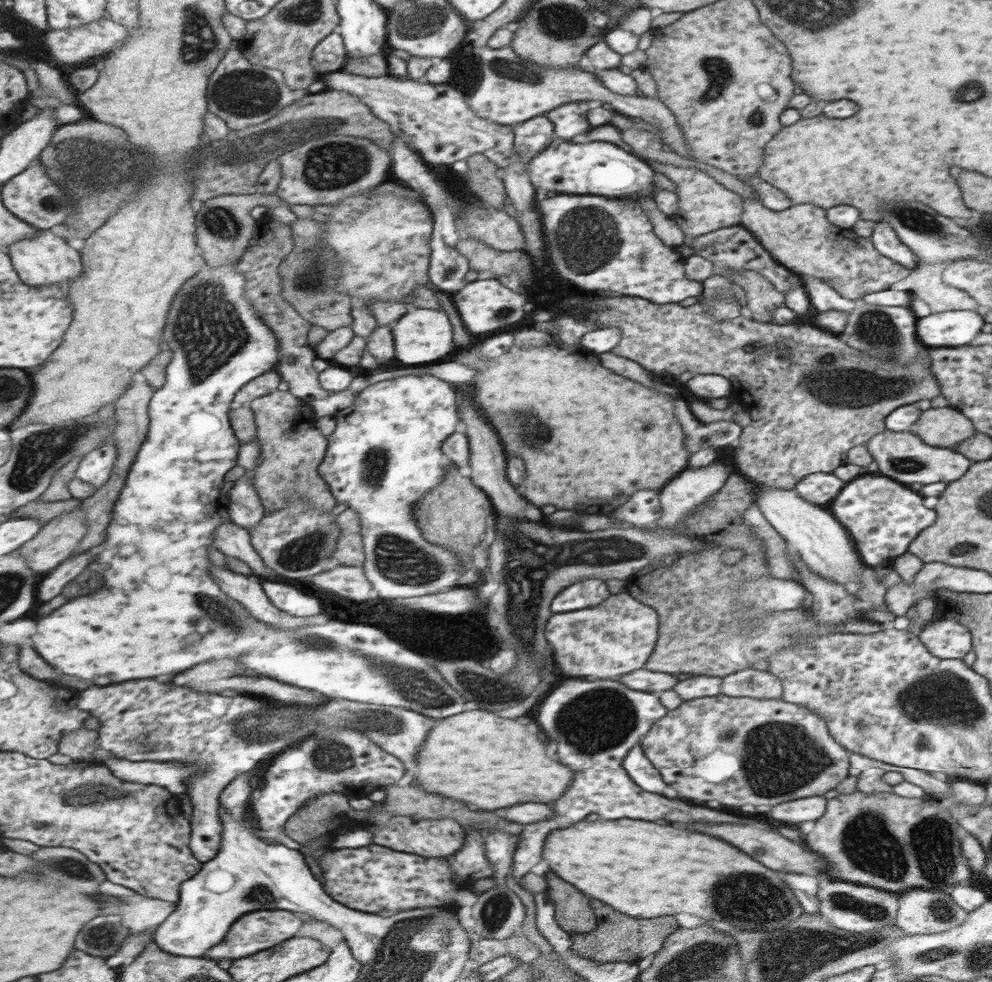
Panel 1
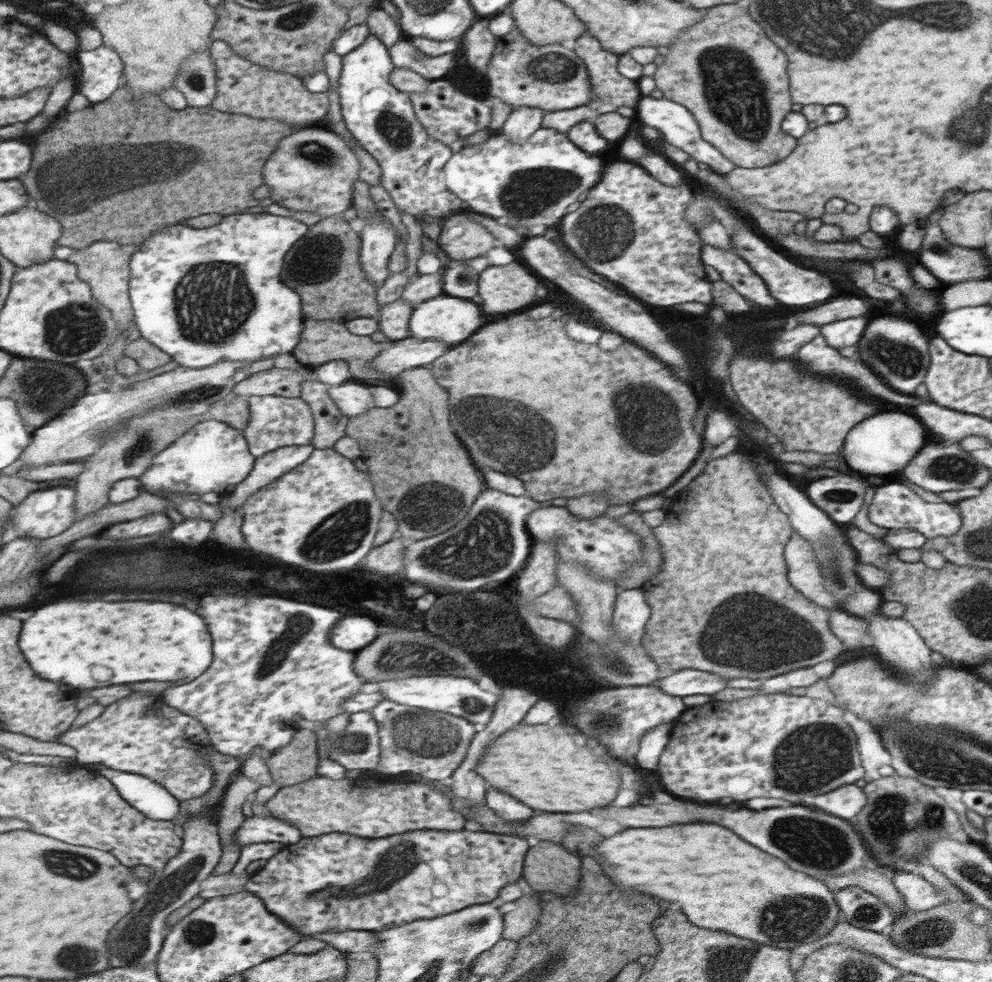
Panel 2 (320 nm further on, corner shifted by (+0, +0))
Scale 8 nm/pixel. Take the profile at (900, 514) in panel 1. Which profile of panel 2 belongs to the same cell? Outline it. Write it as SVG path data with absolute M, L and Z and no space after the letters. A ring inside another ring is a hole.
M903 484L879 486L871 498L866 515L871 524L875 524L879 528L909 528L910 531L922 534L926 539L936 538L936 536L951 536L959 530L959 526L962 526L963 523L959 512L953 506L927 504L919 496L909 492L909 488Z

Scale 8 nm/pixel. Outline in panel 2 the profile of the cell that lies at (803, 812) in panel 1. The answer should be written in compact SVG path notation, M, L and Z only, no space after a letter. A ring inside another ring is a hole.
M851 783L814 796L811 808L847 820L857 815L866 806L866 802L868 798L863 789Z

